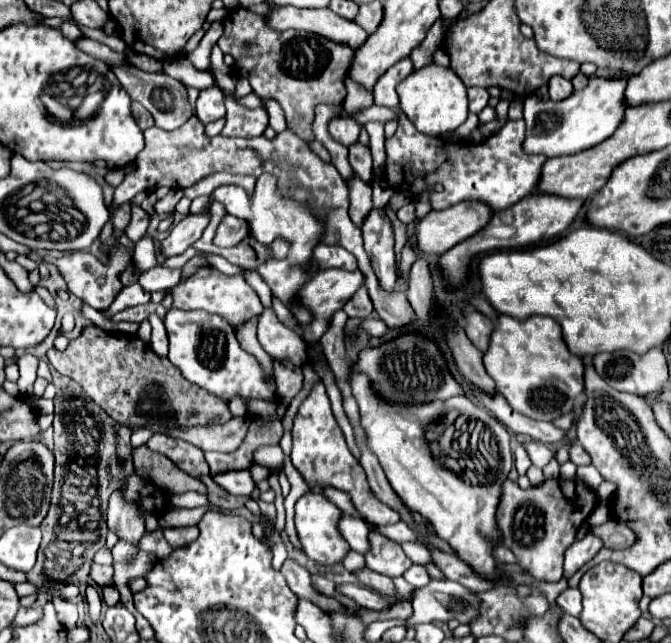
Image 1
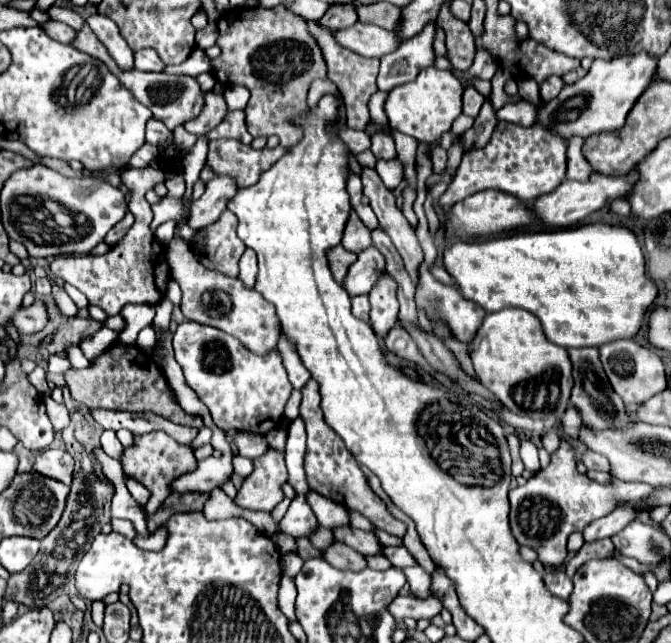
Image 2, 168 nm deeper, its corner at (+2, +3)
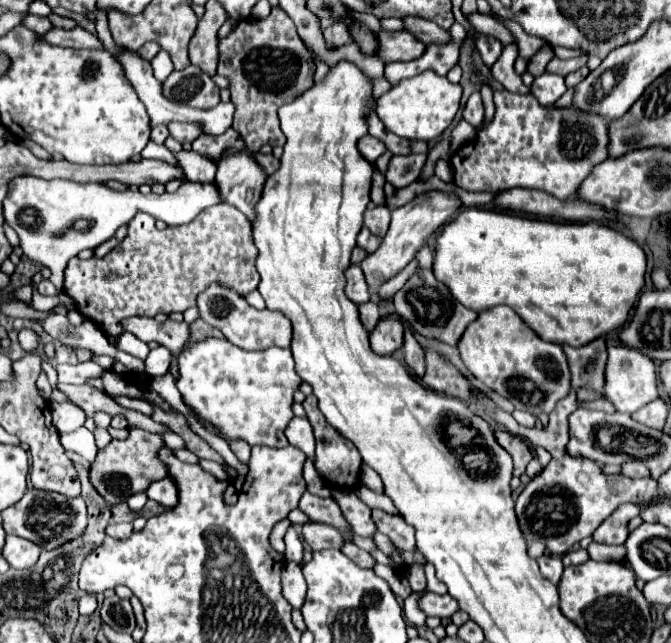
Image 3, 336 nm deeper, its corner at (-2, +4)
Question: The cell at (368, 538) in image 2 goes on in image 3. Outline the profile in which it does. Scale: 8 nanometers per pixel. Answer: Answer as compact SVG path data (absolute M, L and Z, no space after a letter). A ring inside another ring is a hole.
M306 490L299 500L298 507L310 520L324 524L332 524L334 528L340 530L340 534L346 540L350 538L352 530L348 528L348 522L344 520L338 504L331 497L322 498L319 496L311 496L311 493Z

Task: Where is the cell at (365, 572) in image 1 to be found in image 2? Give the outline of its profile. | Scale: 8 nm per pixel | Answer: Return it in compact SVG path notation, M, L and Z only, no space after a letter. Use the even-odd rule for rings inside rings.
M334 543L330 549L324 551L326 561L330 561L332 567L336 569L344 569L344 571L362 571L366 569L366 557L356 553L354 549L350 549L344 543Z

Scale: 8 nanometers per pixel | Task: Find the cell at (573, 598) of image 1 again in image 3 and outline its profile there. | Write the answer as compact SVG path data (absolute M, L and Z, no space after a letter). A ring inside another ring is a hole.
M540 556L538 560L538 566L540 566L540 572L544 578L548 578L552 584L558 584L560 582L560 576L562 576L562 562L558 556Z

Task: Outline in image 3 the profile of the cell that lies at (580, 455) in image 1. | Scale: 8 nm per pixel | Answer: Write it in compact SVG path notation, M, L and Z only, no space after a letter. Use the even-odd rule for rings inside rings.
M626 462L622 464L622 474L628 478L648 478L650 470L640 462Z

